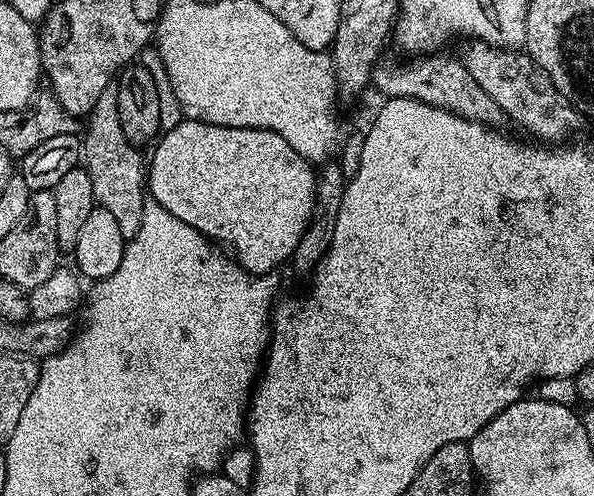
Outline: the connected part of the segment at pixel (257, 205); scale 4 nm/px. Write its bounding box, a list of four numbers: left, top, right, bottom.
[148,120,316,275]

